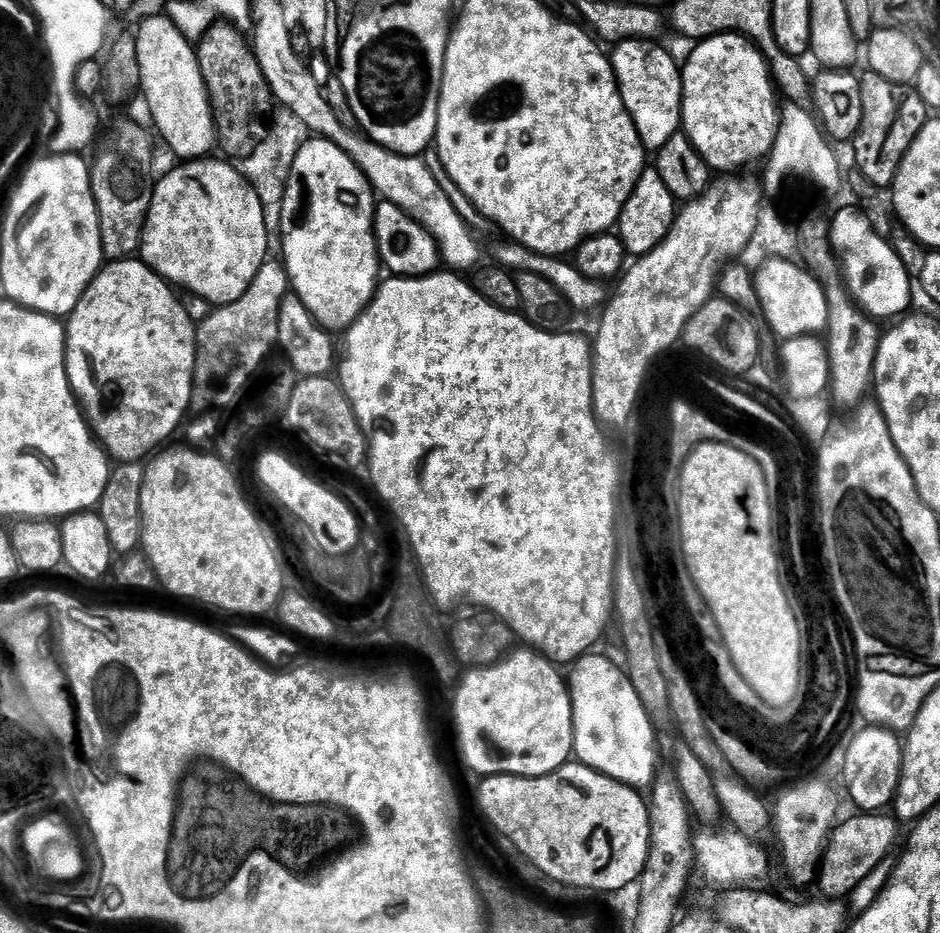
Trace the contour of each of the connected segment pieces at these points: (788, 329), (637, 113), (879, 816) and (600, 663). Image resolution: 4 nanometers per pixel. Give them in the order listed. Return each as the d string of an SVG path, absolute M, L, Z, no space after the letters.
M769 259L755 277L762 314L765 314L769 324L782 340L815 333L818 322L822 324L827 321L827 303L822 301L821 296L819 298L816 295L820 286L816 282L818 280L813 275L810 276L790 262Z
M621 40L615 45L616 56L612 60L612 68L616 72L616 79L620 85L620 93L628 105L632 119L636 121L636 128L640 131L640 138L645 149L659 150L670 142L678 132L678 125L682 120L684 110L684 77L681 65L664 48L655 48L655 43L647 40Z
M865 813L856 814L856 817L845 822L841 821L831 836L825 848L825 853L820 862L820 871L818 874L818 885L820 884L821 894L828 900L842 900L858 884L862 883L886 858L892 846L898 838L899 821L891 815L883 813Z
M584 655L580 658L584 662L584 692L572 692L572 700L580 700L580 708L584 708L584 736L580 736L580 750L575 753L575 759L592 768L603 776L611 776L622 784L628 784L631 788L645 790L652 784L656 776L656 729L649 711L644 708L639 692L631 684L631 678L627 671L612 659L609 664L604 664L604 656L601 660L587 660Z

